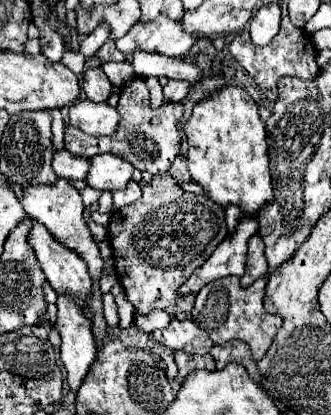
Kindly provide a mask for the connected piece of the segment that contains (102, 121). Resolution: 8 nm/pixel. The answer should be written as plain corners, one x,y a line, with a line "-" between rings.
77,100
69,106
69,122
91,136
107,136
113,134
119,122
119,114
107,102
91,102

